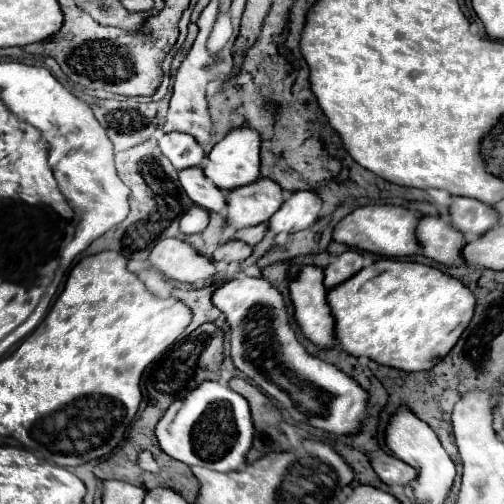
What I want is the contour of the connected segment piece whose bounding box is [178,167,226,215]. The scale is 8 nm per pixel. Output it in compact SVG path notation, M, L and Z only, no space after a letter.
M190 167L182 169L178 173L180 185L184 193L192 199L196 207L202 207L212 213L226 213L226 197L220 189L216 189L202 173L202 167Z

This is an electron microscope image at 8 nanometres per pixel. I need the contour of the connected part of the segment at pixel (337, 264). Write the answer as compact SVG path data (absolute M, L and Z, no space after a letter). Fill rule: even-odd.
M358 251L342 253L334 263L324 269L324 285L326 289L334 289L352 275L356 275L364 267L364 259Z

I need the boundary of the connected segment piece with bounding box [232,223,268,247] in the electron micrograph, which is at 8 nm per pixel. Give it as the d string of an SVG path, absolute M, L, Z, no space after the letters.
M260 223L260 225L254 225L254 227L246 227L246 229L240 229L232 235L232 239L240 239L244 243L248 243L250 247L254 247L256 243L262 241L262 237L266 235L268 231L268 225L266 223Z

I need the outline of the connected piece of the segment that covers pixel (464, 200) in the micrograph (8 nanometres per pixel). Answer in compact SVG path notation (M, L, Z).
M454 197L450 205L450 221L456 223L456 229L464 233L464 237L476 239L496 227L496 211L490 205L484 205L470 197Z

